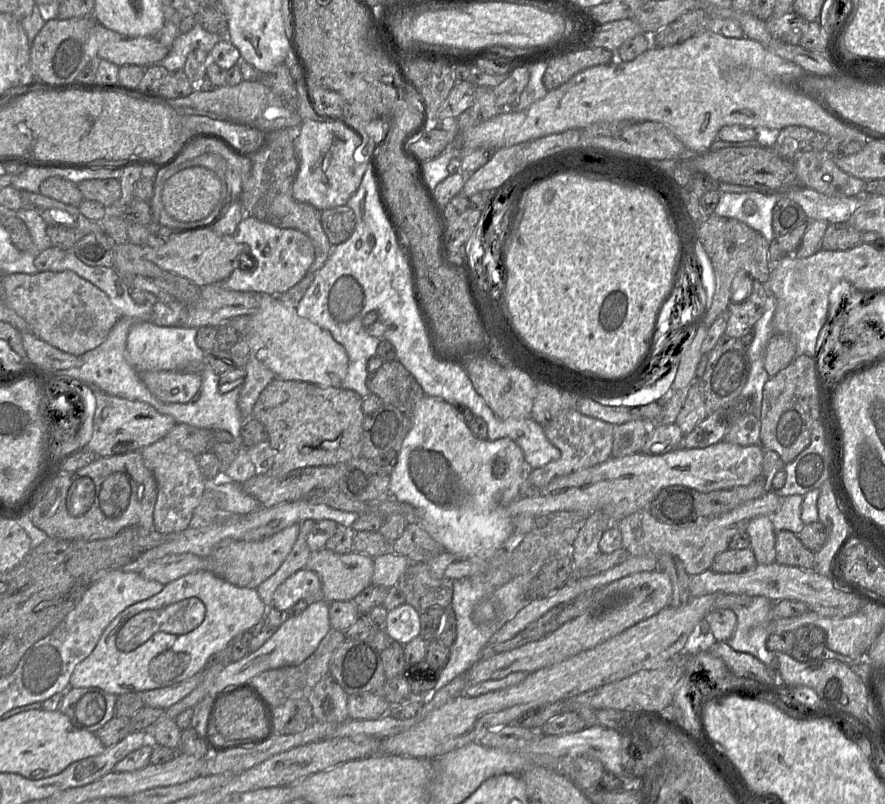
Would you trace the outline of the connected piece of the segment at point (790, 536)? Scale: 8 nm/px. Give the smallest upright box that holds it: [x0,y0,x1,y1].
[775,531,815,569]

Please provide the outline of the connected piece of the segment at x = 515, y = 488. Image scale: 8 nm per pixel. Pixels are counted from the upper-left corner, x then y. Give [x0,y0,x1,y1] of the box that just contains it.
[390,396,528,558]

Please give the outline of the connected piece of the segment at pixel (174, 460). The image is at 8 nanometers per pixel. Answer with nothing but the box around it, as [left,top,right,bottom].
[141,437,208,534]

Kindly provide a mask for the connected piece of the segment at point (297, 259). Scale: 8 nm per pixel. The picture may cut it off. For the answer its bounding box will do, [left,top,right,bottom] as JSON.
[221,215,315,294]

